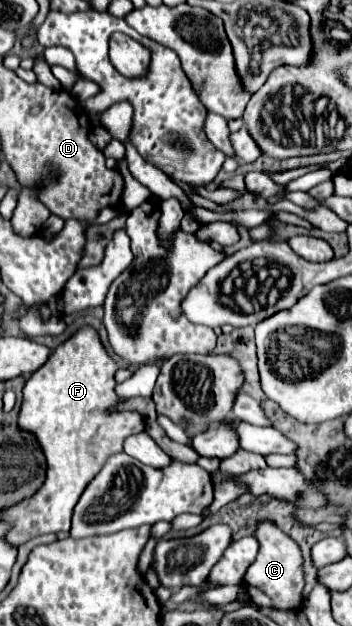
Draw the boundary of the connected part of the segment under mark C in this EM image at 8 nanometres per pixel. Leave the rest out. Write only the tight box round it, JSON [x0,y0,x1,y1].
[244,523,304,609]

